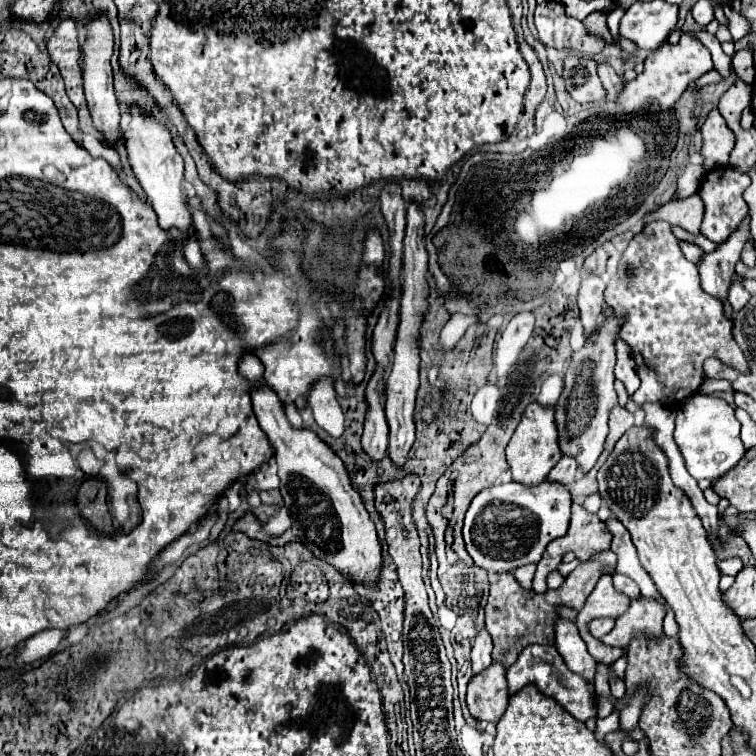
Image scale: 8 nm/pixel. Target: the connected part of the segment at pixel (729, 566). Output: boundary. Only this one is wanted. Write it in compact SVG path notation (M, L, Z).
M725 559L719 563L719 571L723 575L737 575L743 569L743 563L739 559Z

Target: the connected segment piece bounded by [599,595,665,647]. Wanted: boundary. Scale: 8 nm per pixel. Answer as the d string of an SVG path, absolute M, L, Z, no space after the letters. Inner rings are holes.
M637 597L631 599L629 609L617 617L615 629L601 637L599 641L611 647L627 647L635 635L661 637L663 635L663 617L665 607L653 597Z

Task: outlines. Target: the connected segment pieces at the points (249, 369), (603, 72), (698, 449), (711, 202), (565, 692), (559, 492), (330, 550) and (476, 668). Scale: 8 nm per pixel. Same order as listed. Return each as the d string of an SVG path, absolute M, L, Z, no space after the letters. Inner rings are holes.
M249 355L249 357L243 357L243 359L241 359L239 371L241 371L241 375L247 377L249 381L255 381L255 379L261 379L263 365L261 365L261 361L257 361L255 355Z
M597 63L597 73L599 73L599 79L607 91L607 97L613 101L617 97L617 93L621 91L625 79L619 77L609 63Z
M693 395L677 409L677 425L675 425L675 441L683 453L687 471L699 481L709 479L715 481L723 477L729 469L733 469L739 459L745 455L745 447L739 437L741 423L735 419L735 411L723 399L711 395Z
M733 167L709 169L709 173L703 175L699 191L697 191L697 195L705 203L705 217L701 221L701 235L709 237L715 243L721 243L721 241L729 239L729 233L733 233L733 229L739 229L741 221L747 217L747 205L741 195L749 185L751 185L751 179L747 177L747 173L741 173Z
M529 645L521 651L519 659L507 669L507 683L509 683L509 695L515 695L519 689L535 683L535 687L547 695L553 697L565 711L569 711L575 719L589 721L597 717L597 703L595 703L595 687L593 683L581 679L579 675L573 675L557 649L553 645Z
M543 481L537 487L505 483L483 489L467 509L463 539L467 553L479 569L491 573L511 573L527 563L539 563L545 547L569 529L571 495L565 485Z
M269 387L253 389L251 401L261 429L275 447L281 495L285 499L285 507L289 507L293 525L299 527L299 539L303 545L335 569L347 571L347 577L355 583L377 587L381 571L381 543L359 493L351 487L343 461L313 431L293 429L285 417L279 397Z
M483 629L477 637L475 637L475 643L473 643L473 651L471 651L471 669L473 669L473 675L485 671L489 665L491 665L491 637L489 633Z

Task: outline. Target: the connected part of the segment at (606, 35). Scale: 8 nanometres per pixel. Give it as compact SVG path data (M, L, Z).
M593 13L593 15L589 15L583 23L585 23L585 27L587 27L587 31L589 31L591 35L599 35L599 37L603 37L607 43L613 43L613 37L611 37L605 21L607 21L607 13Z

